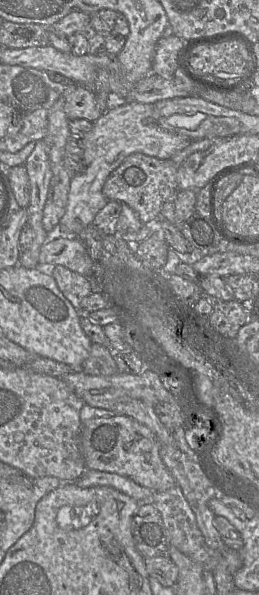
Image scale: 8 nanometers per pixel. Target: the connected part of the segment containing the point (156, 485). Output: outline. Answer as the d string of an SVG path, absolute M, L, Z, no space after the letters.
M118 414L84 422L81 444L87 469L116 473L153 491L166 491L177 485L160 457L159 442L154 434L132 417Z

